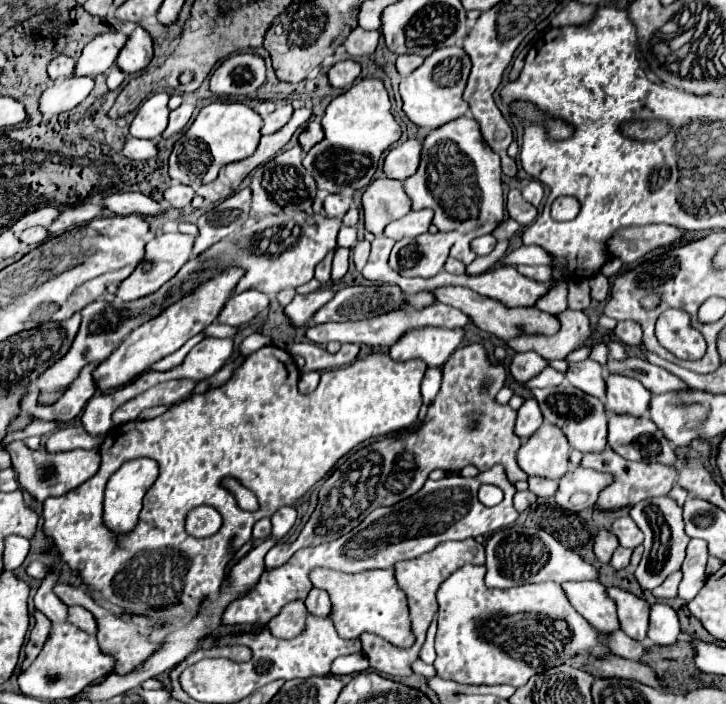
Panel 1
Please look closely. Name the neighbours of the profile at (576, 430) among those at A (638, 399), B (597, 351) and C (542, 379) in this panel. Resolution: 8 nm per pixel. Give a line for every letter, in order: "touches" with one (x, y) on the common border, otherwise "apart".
A: touches (606, 409)
B: apart
C: touches (548, 386)

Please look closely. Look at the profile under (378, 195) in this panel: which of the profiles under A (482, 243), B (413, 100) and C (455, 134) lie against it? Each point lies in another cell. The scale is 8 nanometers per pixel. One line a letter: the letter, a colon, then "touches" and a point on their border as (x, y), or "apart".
A: apart
B: apart
C: touches (407, 195)

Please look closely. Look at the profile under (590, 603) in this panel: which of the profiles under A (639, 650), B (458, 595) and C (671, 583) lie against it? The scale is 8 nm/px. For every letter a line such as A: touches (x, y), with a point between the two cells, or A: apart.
A: touches (609, 634)
B: touches (577, 611)
C: apart

